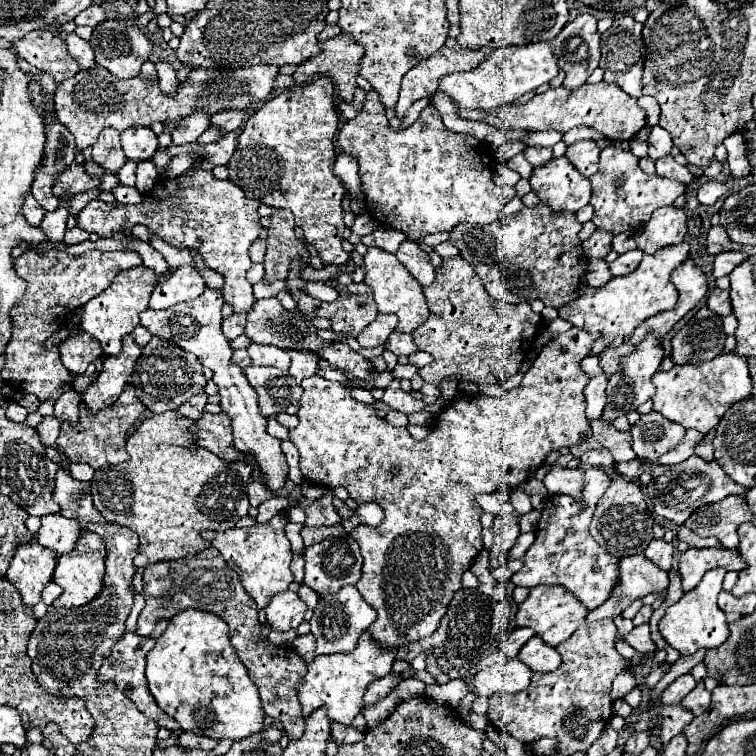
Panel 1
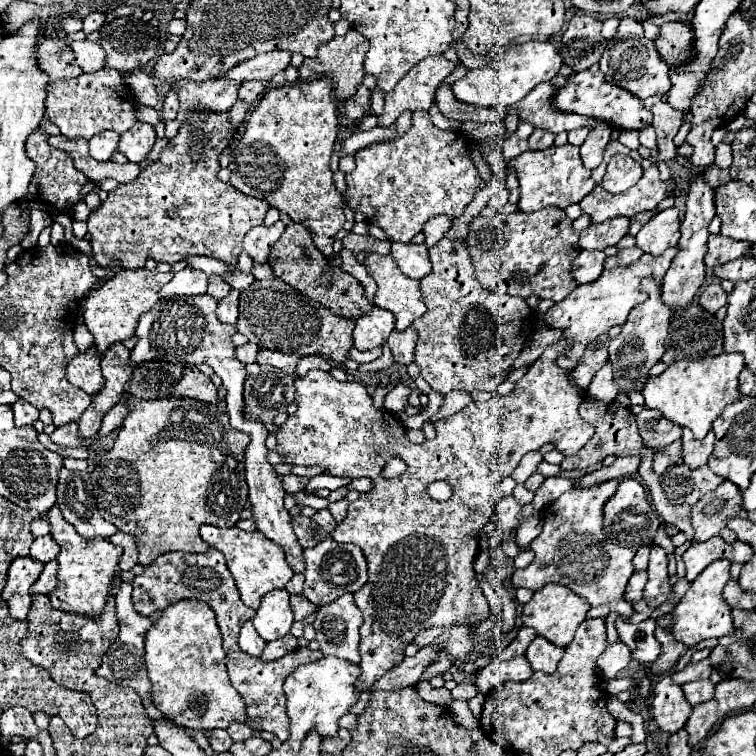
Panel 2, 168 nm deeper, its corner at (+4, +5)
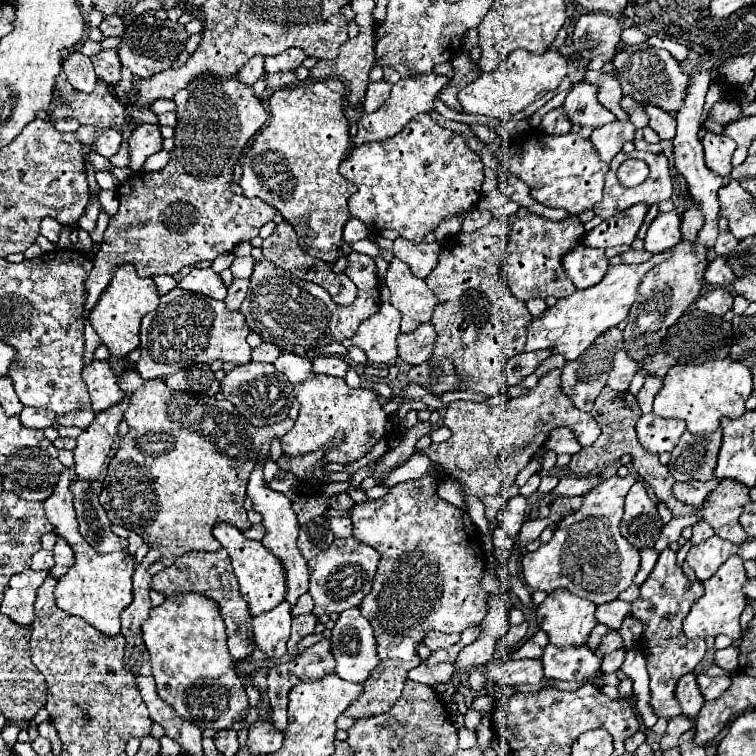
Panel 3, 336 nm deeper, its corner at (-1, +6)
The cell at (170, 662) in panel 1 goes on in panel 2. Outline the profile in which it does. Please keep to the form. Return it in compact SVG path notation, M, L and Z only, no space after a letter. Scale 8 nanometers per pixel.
M180 600L170 604L162 616L146 632L146 670L152 680L154 706L174 724L190 730L214 730L228 728L232 722L246 722L246 704L238 690L230 684L226 672L226 652L222 648L222 636L216 624L216 616L208 604L200 600Z

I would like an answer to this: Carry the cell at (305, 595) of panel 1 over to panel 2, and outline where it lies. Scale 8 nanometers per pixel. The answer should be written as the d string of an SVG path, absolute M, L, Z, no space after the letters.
M304 594L290 596L290 606L292 606L292 612L294 612L294 620L304 620L308 614L316 612L316 606L312 606L312 602L308 602L304 598Z

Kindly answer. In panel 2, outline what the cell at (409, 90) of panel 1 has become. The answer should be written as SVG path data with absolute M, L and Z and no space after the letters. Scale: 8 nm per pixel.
M442 56L426 58L416 64L408 76L404 76L392 92L386 94L384 110L378 116L378 126L388 128L396 122L396 118L410 110L428 110L434 104L434 92L438 84L454 72L454 64Z

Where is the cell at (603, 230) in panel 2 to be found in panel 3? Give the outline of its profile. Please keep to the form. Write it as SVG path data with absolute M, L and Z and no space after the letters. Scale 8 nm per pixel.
M633 205L633 209L625 209L625 213L601 221L595 229L591 229L583 243L589 247L615 247L615 245L631 245L643 219L647 213L647 205Z

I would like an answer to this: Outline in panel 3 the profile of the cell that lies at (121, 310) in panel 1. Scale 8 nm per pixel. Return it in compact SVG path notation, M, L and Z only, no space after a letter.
M123 265L113 275L109 287L101 293L97 305L89 313L89 321L101 341L107 345L113 357L125 357L129 351L139 347L139 327L145 313L157 309L159 305L159 291L153 279L139 277L133 265Z

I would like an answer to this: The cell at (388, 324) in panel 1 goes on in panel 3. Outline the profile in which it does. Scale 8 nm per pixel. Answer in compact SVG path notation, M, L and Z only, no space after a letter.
M381 303L379 311L359 325L351 341L365 351L369 363L391 363L397 359L399 325L401 313L391 303Z

